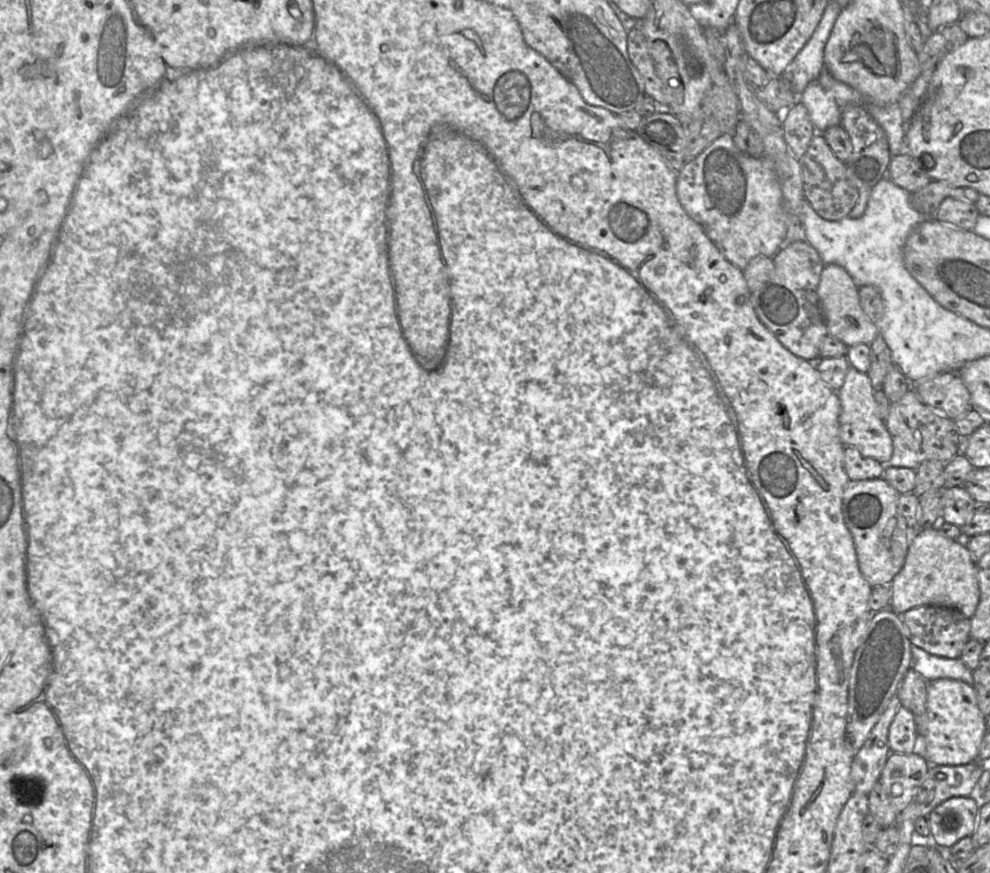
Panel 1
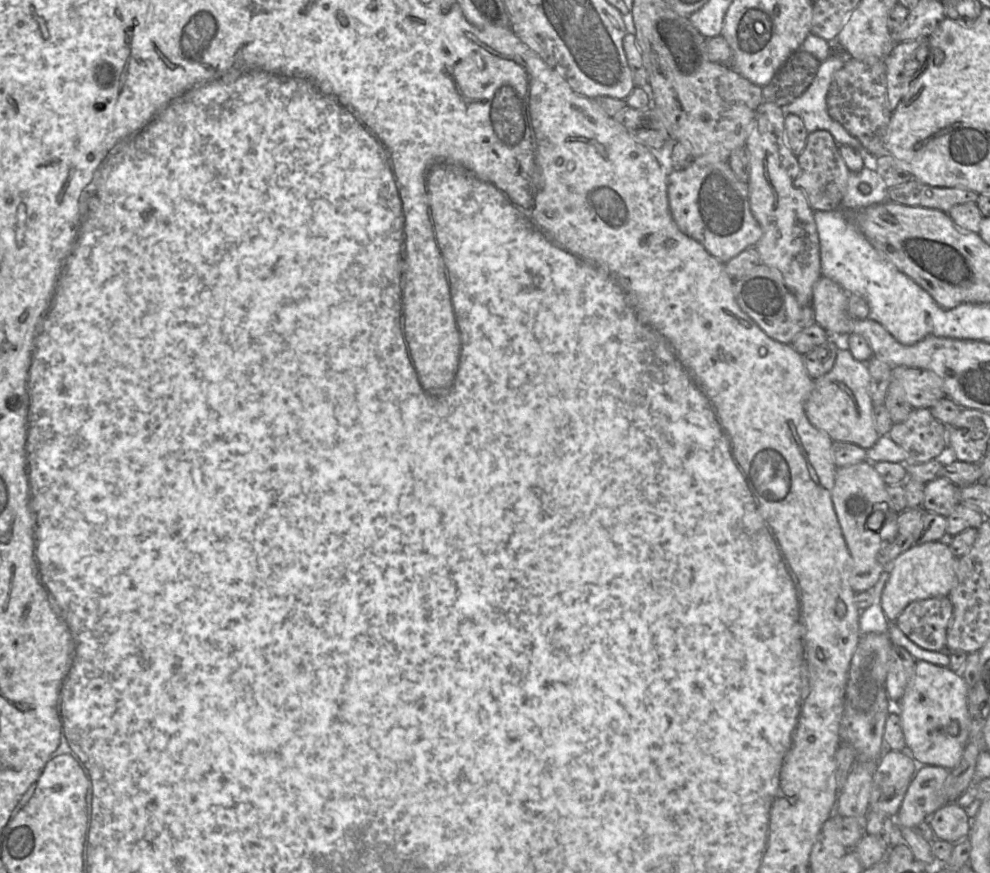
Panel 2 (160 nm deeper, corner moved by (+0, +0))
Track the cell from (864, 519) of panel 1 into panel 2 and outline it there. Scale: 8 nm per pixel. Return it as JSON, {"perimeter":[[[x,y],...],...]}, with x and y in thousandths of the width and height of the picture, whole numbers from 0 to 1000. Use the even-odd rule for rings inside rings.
{"perimeter":[[[879,528],[847,535],[844,538],[840,575],[860,637],[858,669],[864,679],[879,676],[894,653],[886,640],[891,621],[889,608],[895,591],[904,586],[895,559],[896,554]]]}

